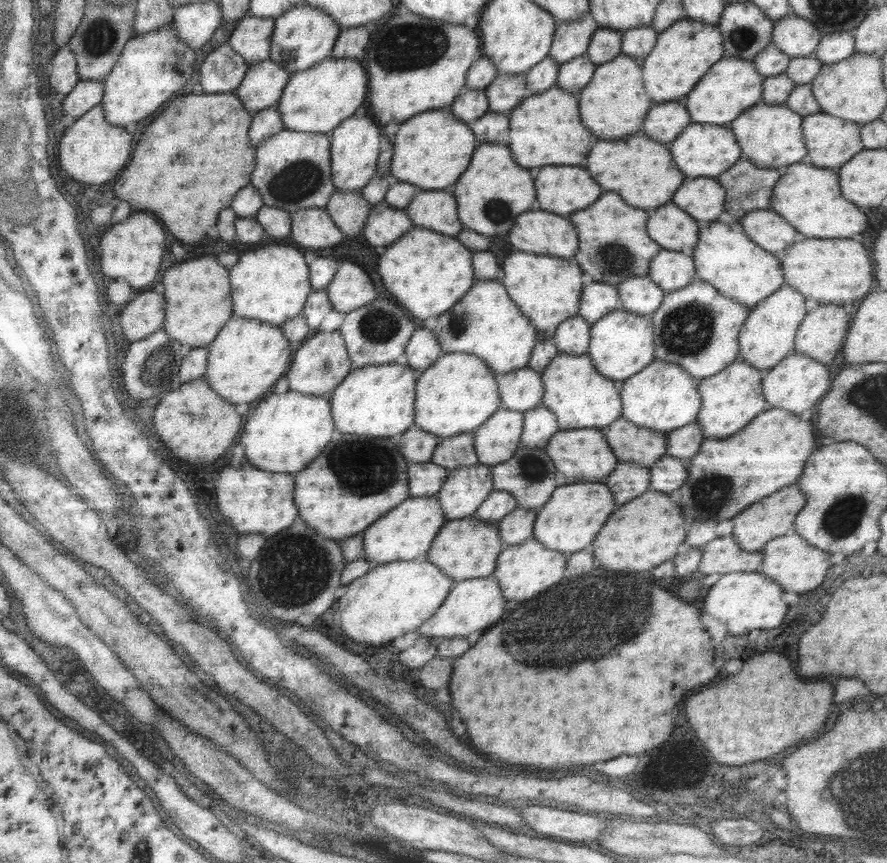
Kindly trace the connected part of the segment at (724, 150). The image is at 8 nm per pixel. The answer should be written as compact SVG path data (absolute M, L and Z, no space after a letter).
M692 123L679 135L674 144L670 146L672 160L676 162L678 170L686 178L720 176L729 169L742 155L738 141L730 126Z

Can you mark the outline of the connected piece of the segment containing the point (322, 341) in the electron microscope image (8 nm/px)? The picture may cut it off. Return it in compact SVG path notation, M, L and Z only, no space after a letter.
M338 330L325 333L318 332L310 339L304 341L296 352L293 353L290 370L286 376L289 382L289 391L302 394L321 396L329 400L331 393L344 381L346 376L353 371L344 339Z

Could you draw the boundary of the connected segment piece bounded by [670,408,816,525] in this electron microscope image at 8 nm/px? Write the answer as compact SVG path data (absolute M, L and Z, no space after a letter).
M770 408L758 414L744 429L732 436L720 440L705 439L697 455L686 462L689 472L686 482L678 491L670 493L670 496L679 507L682 507L688 525L703 521L705 518L714 519L716 522L730 520L760 499L763 500L784 487L794 485L798 476L802 474L802 468L808 457L815 450L816 436L811 420L802 420L800 415L781 408Z

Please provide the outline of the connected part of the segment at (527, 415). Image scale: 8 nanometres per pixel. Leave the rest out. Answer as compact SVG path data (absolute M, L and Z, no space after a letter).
M543 404L523 413L522 426L520 446L528 448L544 448L550 438L561 430L554 413Z

